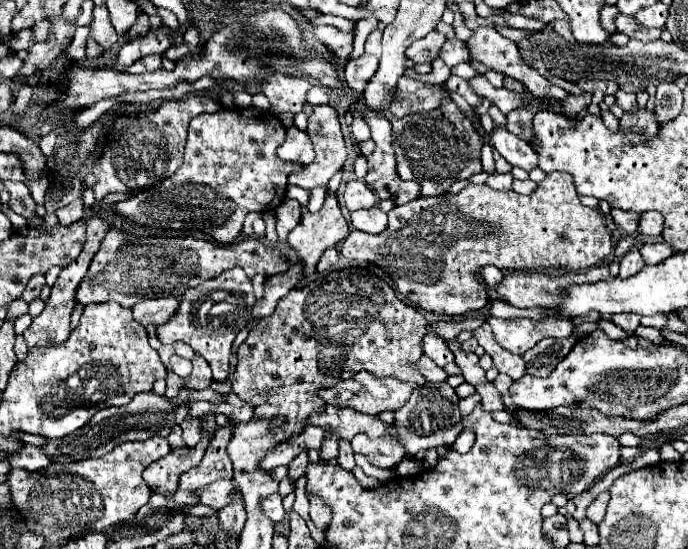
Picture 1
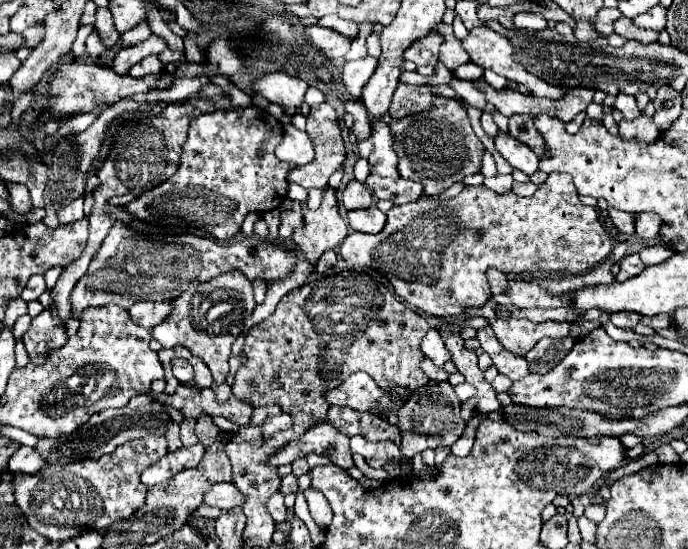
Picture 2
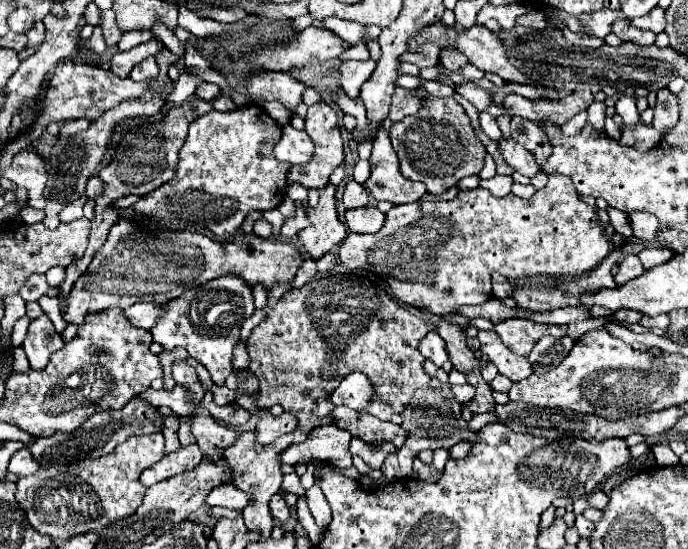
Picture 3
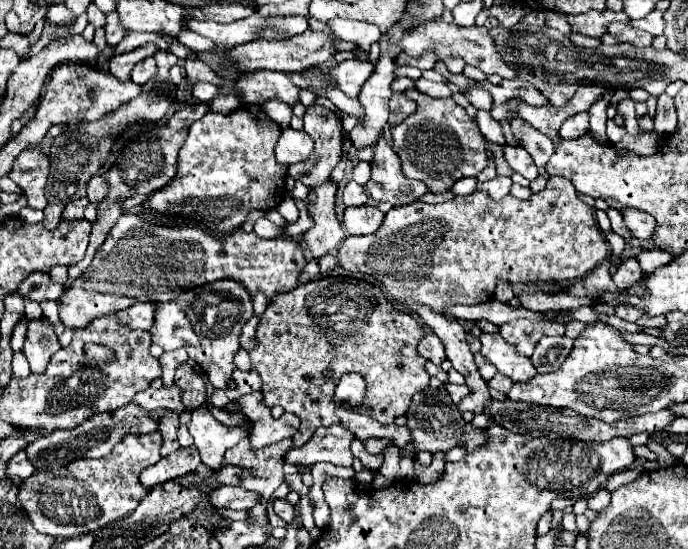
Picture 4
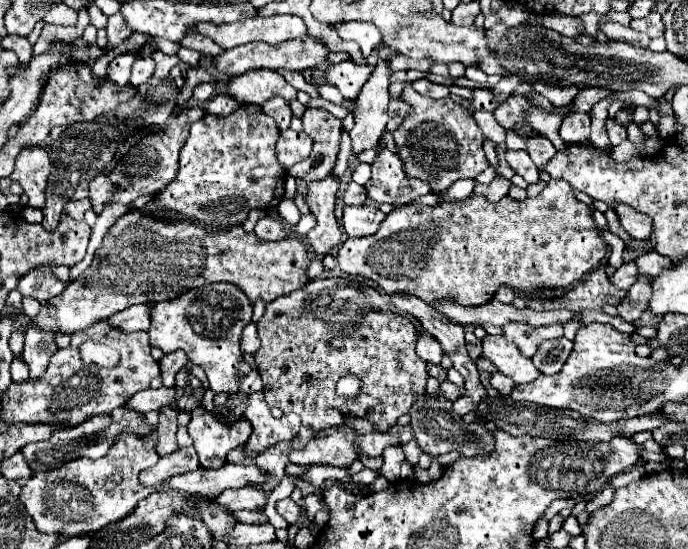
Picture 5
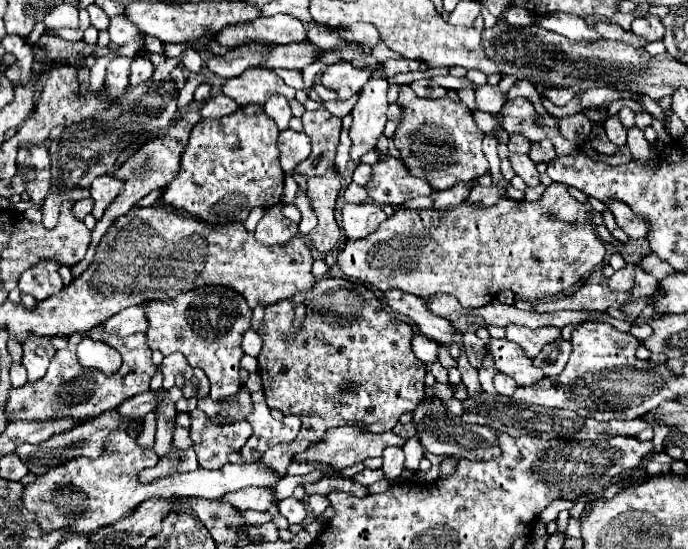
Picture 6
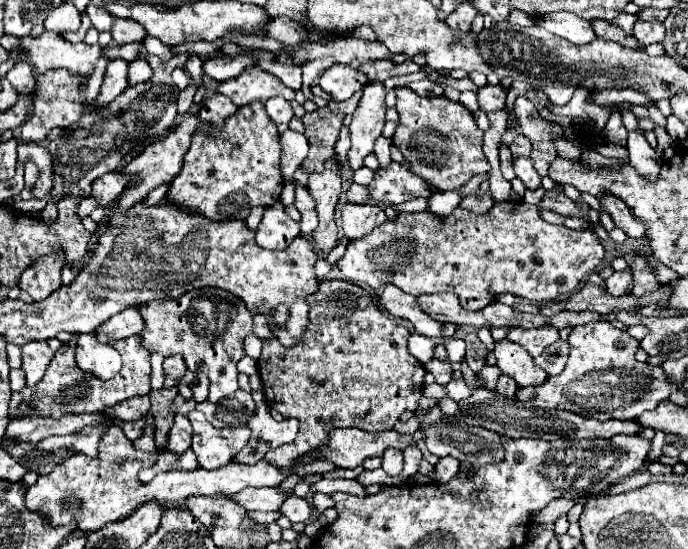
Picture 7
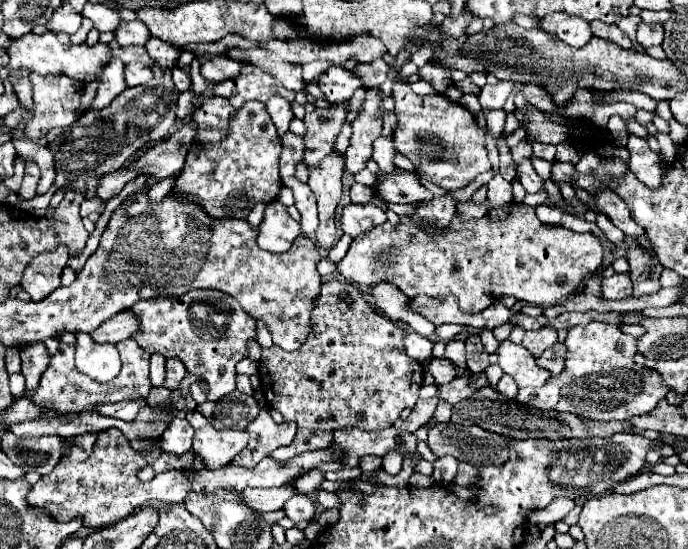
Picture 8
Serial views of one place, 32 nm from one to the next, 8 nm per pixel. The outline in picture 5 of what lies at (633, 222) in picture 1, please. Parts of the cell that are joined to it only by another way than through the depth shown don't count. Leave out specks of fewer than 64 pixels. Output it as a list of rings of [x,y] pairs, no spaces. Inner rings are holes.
[[[606,210],[606,212],[604,212],[604,216],[606,216],[606,220],[608,220],[608,230],[610,230],[612,234],[616,234],[618,238],[622,238],[624,242],[628,242],[628,240],[630,240],[630,236],[628,236],[628,234],[622,230],[622,226],[620,226],[620,222],[618,222],[616,212]]]

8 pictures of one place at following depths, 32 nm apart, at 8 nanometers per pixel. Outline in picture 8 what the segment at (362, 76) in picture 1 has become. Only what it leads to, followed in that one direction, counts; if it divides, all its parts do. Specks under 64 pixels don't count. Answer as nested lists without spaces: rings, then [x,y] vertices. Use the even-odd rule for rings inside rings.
[[[330,66],[318,78],[318,86],[330,104],[340,104],[352,98],[354,90],[360,86],[360,80],[350,70],[344,70],[340,66]]]

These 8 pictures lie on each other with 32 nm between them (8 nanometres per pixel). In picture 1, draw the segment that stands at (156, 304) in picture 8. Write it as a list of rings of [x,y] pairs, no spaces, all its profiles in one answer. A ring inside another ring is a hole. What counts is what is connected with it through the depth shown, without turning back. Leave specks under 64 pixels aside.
[[[232,268],[220,274],[218,278],[206,280],[198,284],[196,288],[188,288],[182,294],[180,308],[172,314],[172,320],[160,324],[156,328],[156,336],[162,344],[174,344],[174,342],[186,342],[194,348],[196,354],[200,354],[212,368],[214,380],[224,382],[228,378],[228,358],[230,348],[236,338],[236,334],[246,326],[246,320],[252,314],[252,306],[256,304],[252,282],[244,274],[242,268]]]

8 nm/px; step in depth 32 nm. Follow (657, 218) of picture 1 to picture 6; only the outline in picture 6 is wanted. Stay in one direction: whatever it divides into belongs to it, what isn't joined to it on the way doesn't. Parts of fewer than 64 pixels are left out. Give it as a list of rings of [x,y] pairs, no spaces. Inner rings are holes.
[[[608,200],[606,202],[608,210],[614,214],[616,224],[630,236],[630,238],[646,238],[648,234],[648,224],[636,216],[624,202],[620,200]]]

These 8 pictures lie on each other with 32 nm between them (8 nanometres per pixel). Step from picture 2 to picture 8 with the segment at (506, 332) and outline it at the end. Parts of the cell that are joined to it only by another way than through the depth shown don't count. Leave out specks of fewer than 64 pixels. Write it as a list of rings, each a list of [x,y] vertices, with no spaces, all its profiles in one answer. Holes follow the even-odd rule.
[[[518,326],[510,334],[510,342],[516,342],[530,350],[534,356],[540,356],[544,350],[556,344],[556,330],[552,330],[550,326],[544,326],[540,330],[524,330]]]

